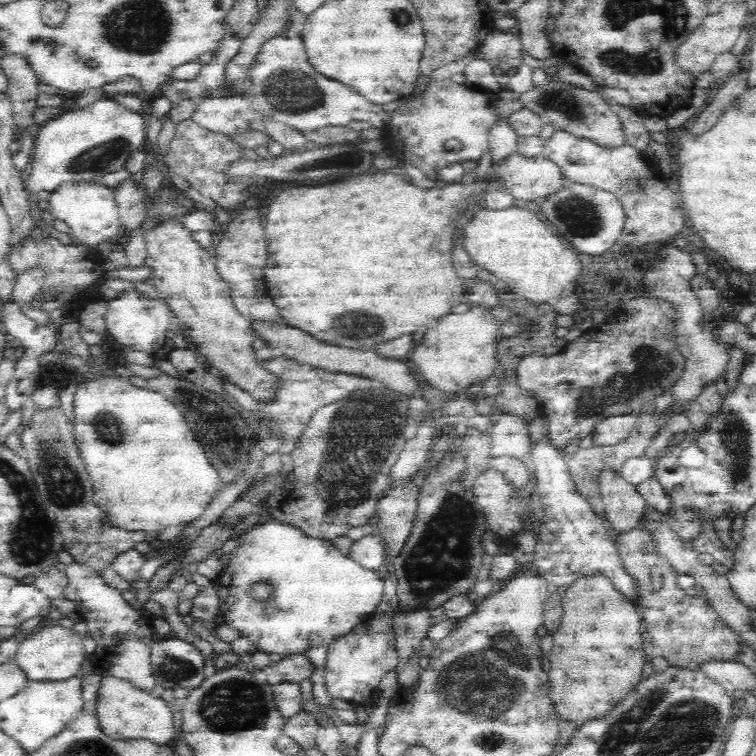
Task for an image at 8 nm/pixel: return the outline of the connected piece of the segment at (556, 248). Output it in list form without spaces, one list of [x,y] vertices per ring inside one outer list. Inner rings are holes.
[[[518,206],[502,211],[483,208],[474,213],[471,221],[461,224],[463,249],[478,269],[488,270],[522,298],[550,306],[582,272],[576,254],[554,232],[534,212]]]

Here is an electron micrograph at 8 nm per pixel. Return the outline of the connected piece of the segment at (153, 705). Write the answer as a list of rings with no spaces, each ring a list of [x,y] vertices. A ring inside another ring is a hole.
[[[105,677],[100,684],[96,705],[95,714],[101,732],[114,740],[144,739],[156,745],[166,745],[174,738],[173,713],[156,691],[147,692],[126,680]]]

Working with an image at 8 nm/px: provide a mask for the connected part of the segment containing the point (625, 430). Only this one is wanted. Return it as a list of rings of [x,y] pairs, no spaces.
[[[634,415],[609,416],[596,424],[588,440],[600,446],[613,447],[628,438],[636,421],[637,416]]]

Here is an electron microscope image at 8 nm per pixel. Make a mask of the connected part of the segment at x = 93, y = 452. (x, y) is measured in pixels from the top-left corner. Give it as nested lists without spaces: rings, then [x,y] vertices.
[[[111,367],[102,369],[96,380],[78,382],[73,406],[75,441],[92,478],[93,500],[112,526],[156,536],[166,526],[189,525],[204,514],[220,478],[194,440],[180,407],[158,392],[134,386],[124,371]]]

